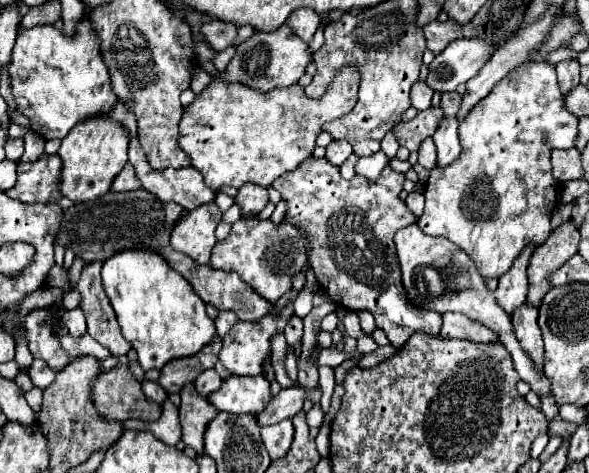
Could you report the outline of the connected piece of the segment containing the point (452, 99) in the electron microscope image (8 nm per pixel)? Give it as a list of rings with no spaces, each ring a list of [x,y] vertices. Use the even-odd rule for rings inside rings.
[[[444,91],[442,93],[440,107],[442,107],[442,111],[444,111],[446,117],[454,117],[456,111],[458,111],[458,105],[460,105],[460,95],[456,91]]]

